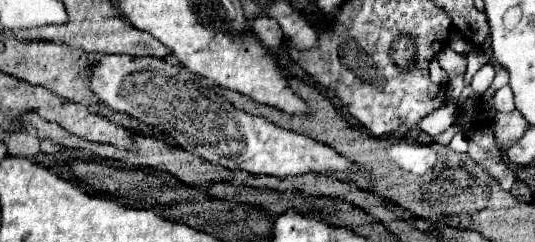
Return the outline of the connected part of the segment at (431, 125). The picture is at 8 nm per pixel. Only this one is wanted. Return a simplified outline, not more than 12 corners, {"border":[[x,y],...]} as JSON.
{"border":[[448,104],[422,120],[420,128],[438,136],[458,118],[458,106]]}

